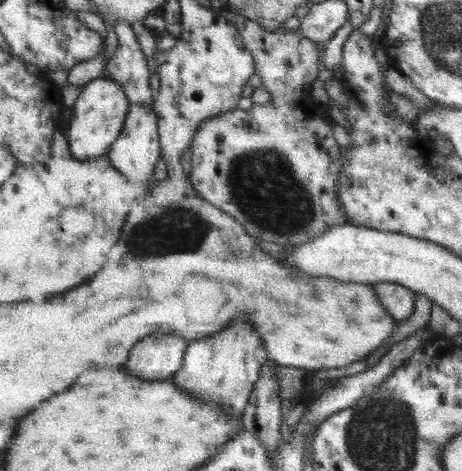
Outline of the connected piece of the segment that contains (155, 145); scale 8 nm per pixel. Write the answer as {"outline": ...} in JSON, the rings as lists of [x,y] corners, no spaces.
{"outline":[[[130,103],[128,120],[125,121],[121,136],[113,142],[113,146],[107,154],[110,163],[113,164],[114,168],[118,168],[126,178],[140,182],[153,180],[154,169],[161,154],[157,124],[158,117],[153,111],[152,103],[145,104],[145,106]]]}

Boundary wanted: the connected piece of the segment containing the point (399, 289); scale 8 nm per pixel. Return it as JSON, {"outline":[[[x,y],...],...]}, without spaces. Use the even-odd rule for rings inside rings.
{"outline":[[[393,282],[370,283],[371,289],[377,295],[381,305],[398,323],[405,322],[414,312],[414,290]]]}

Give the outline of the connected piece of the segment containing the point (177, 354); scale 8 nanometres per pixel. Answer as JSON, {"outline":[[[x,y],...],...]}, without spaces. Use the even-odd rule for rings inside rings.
{"outline":[[[152,334],[130,349],[124,367],[130,375],[146,382],[166,381],[182,367],[188,343],[177,334]]]}

